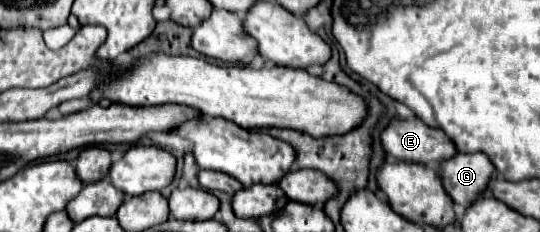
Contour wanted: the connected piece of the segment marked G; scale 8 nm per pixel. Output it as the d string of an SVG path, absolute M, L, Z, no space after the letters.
M481 152L457 154L455 158L441 164L441 180L447 194L465 210L475 198L479 198L479 194L487 192L493 174L493 162Z

